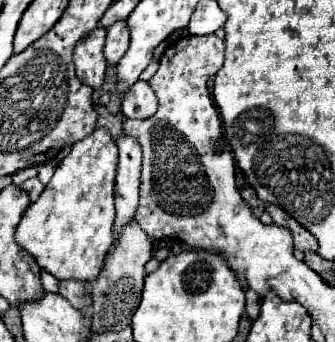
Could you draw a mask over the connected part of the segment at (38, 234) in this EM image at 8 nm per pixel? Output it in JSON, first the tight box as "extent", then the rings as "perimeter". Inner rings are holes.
{"extent":[16,127,118,279],"perimeter":[[[100,127],[92,135],[74,143],[70,153],[58,163],[54,177],[38,201],[30,203],[16,231],[16,243],[34,255],[36,263],[56,279],[96,279],[104,255],[110,249],[114,207],[114,177],[118,171],[118,147],[110,131]]]}

